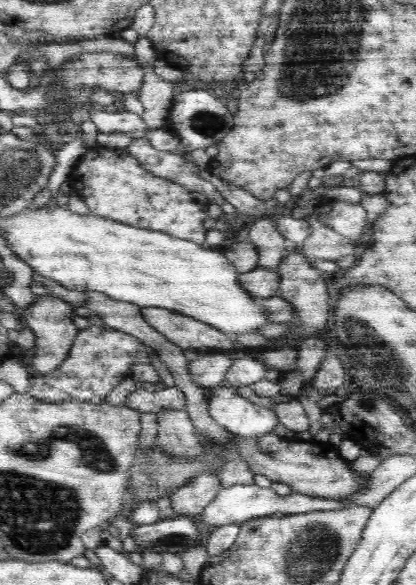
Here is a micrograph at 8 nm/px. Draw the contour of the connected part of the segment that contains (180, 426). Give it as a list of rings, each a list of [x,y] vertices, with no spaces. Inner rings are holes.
[[[159,410],[157,422],[159,429],[155,442],[163,455],[193,461],[193,458],[205,454],[186,410]]]

